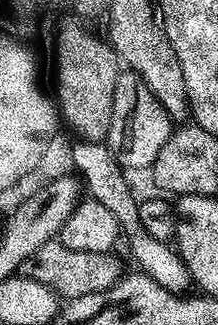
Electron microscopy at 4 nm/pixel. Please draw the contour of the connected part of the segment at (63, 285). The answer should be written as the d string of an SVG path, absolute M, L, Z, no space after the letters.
M57 240L36 248L28 260L22 262L21 273L25 277L36 280L36 284L44 284L59 299L69 300L80 296L92 296L92 292L104 292L117 286L124 277L123 259L111 252L76 252L73 248L64 248Z

